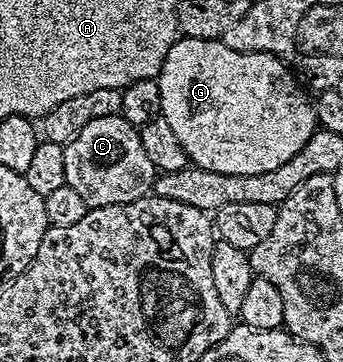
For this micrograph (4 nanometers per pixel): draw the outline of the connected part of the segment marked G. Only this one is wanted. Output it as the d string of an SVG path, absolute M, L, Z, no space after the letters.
M183 36L176 40L175 45L169 50L157 79L161 86L161 115L165 118L165 122L169 122L173 134L177 134L177 142L181 142L188 161L196 168L217 170L217 174L249 174L250 176L265 174L265 170L277 170L277 166L285 166L285 162L296 156L301 146L305 146L305 142L309 142L309 138L317 131L312 97L310 95L307 97L303 93L304 85L297 79L296 73L282 60L278 60L268 52L238 52L229 50L229 46L225 46L222 40L202 40Z

